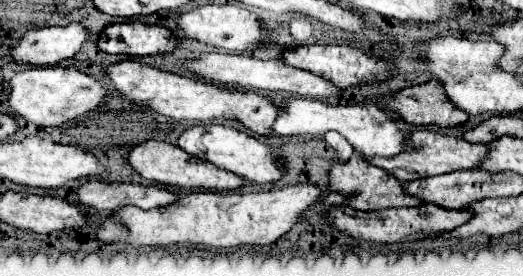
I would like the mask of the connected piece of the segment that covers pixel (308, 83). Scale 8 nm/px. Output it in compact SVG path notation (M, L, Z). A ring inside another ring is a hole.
M206 54L200 60L186 60L182 62L184 68L188 68L190 72L196 72L198 76L206 78L206 80L214 80L214 82L224 82L224 84L240 84L240 86L248 86L248 88L258 88L258 90L270 90L270 92L290 92L290 94L300 94L300 96L308 96L308 98L316 98L316 100L324 100L324 98L338 98L340 96L340 88L334 86L332 82L328 82L326 78L318 78L316 74L310 74L306 70L288 66L280 60L256 60L250 56L230 56L230 54Z

